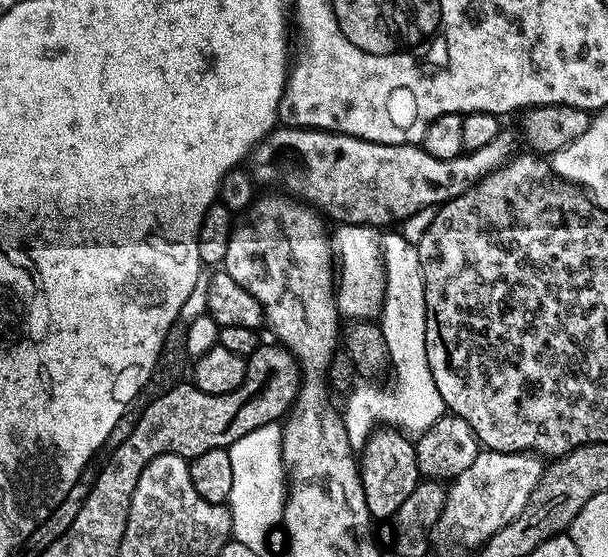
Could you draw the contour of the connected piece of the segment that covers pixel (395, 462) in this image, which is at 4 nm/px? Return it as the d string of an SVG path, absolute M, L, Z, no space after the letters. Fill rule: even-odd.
M398 431L378 432L365 442L367 445L362 463L360 462L360 478L364 487L364 503L368 507L371 518L375 522L389 522L396 515L396 511L400 511L404 499L412 495L412 491L420 480L420 474L414 450L415 442Z

